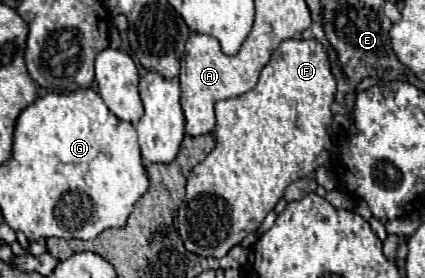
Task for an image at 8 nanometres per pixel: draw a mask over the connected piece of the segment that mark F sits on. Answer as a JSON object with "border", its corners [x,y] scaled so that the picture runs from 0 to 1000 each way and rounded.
{"border":[[[673,140],[659,155],[659,169],[640,191],[635,219],[626,227],[626,241],[616,248],[612,263],[612,284],[607,284],[607,306],[588,327],[579,327],[574,342],[565,349],[551,349],[551,356],[532,356],[532,363],[513,363],[508,371],[508,464],[504,464],[504,486],[508,486],[508,529],[485,558],[480,579],[471,579],[447,637],[442,637],[442,658],[438,658],[438,709],[433,709],[433,730],[424,737],[419,752],[419,831],[424,831],[424,853],[433,867],[433,888],[471,924],[527,924],[551,881],[569,874],[569,860],[598,831],[602,817],[612,817],[612,802],[621,795],[621,781],[645,752],[645,737],[654,730],[654,716],[668,701],[668,680],[678,658],[706,644],[706,637],[729,637],[739,629],[739,615],[753,601],[753,594],[767,594],[772,572],[776,572],[776,550],[781,550],[781,399],[776,399],[776,378],[786,363],[786,335],[791,335],[791,291],[786,291],[786,270],[776,263],[776,234],[772,234],[772,205],[767,205],[767,183],[762,169],[729,140],[729,147],[715,147],[715,140]]]}

